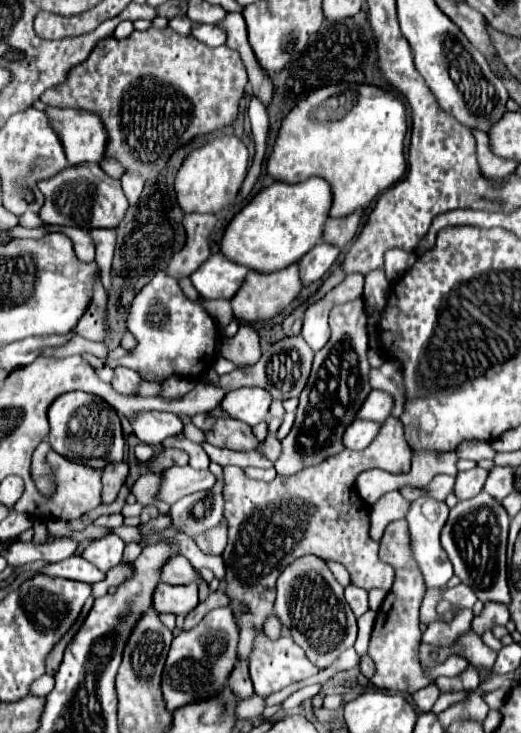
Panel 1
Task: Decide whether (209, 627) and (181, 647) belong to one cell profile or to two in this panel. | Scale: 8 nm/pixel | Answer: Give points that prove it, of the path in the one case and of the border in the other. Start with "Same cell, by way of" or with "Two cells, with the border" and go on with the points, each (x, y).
Same cell, by way of (195, 635)

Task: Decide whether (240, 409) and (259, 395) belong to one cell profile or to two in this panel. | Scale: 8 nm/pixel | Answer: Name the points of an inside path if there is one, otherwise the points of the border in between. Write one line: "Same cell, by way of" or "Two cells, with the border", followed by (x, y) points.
Same cell, by way of (246, 402)

